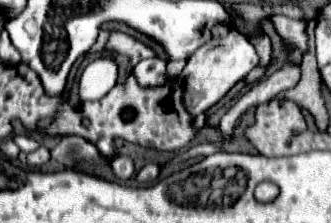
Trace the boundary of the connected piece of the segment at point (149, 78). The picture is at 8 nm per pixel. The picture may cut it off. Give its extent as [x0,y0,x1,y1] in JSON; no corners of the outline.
[132,60,170,88]

